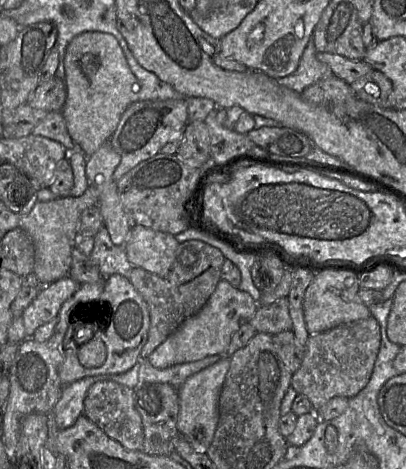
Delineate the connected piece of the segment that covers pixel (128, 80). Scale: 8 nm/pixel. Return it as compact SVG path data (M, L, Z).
M90 31L74 37L67 46L64 65L66 100L61 113L65 119L68 133L77 148L86 157L89 157L109 140L123 112L129 105L137 101L139 83L127 63L119 42L109 33Z

